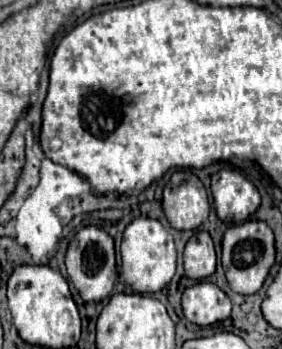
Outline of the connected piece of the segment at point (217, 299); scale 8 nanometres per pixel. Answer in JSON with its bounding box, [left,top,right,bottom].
[182,283,230,325]

